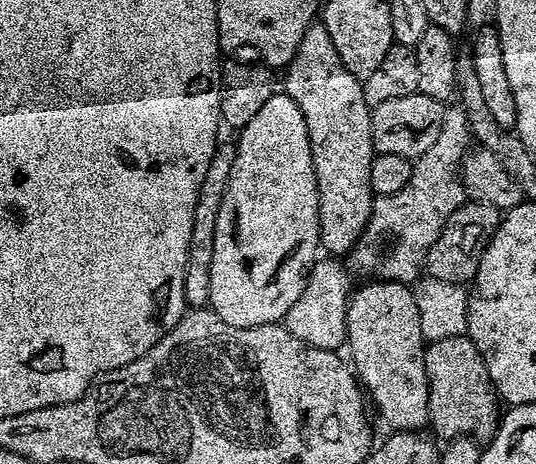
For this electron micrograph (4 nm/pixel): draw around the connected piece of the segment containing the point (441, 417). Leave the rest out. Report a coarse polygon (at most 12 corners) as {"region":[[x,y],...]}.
{"region":[[468,333],[429,342],[429,426],[493,437],[503,406]]}

